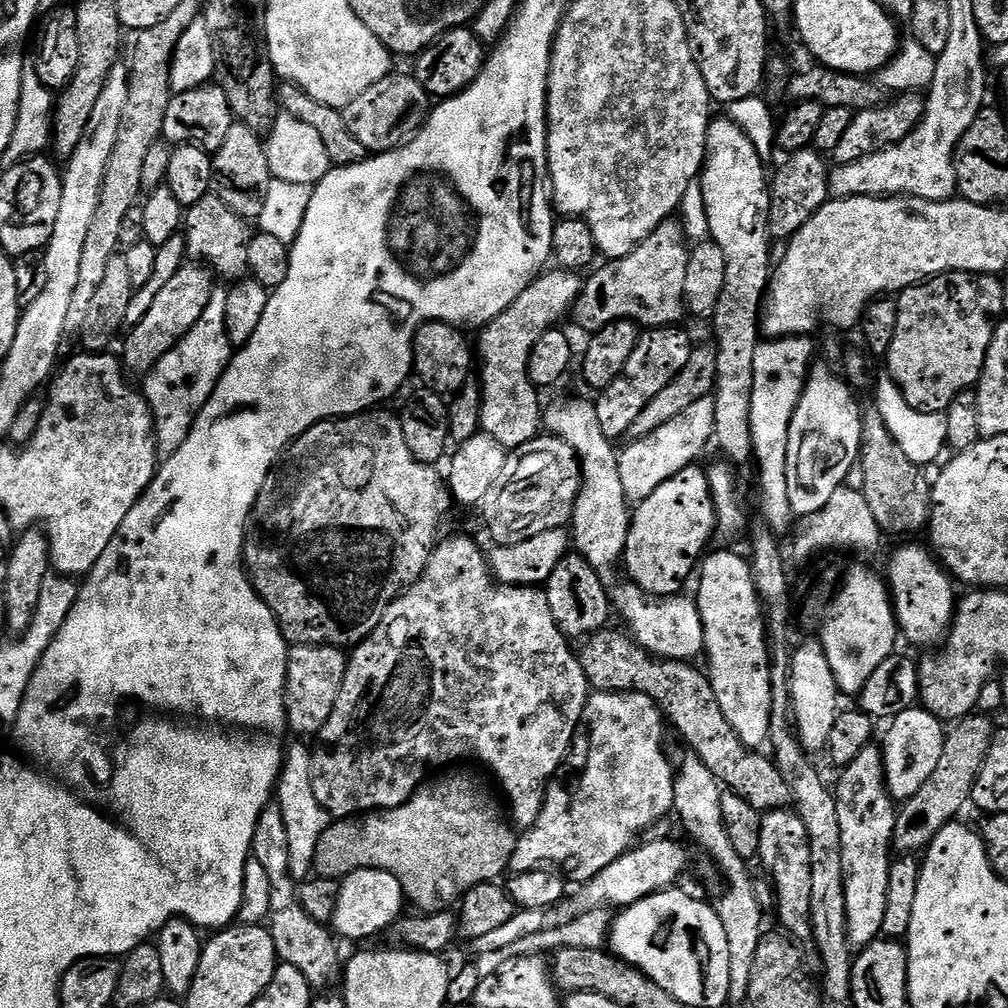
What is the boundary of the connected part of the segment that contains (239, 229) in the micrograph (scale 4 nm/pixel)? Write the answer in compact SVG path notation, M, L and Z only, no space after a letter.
M210 194L202 202L184 213L182 235L188 246L187 259L212 269L217 277L229 282L237 282L249 275L248 257L250 242L254 235L249 221L240 216L220 199L219 195Z

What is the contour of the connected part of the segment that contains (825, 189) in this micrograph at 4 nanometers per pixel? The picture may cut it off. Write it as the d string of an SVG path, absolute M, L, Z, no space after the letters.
M809 146L791 153L787 157L788 165L780 172L780 180L773 179L770 184L772 193L772 208L768 212L768 235L773 241L787 242L818 210L830 199L828 178L830 164L825 157L817 152L815 147Z

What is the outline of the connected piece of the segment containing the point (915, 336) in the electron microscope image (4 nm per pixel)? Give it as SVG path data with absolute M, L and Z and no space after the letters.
M944 272L919 284L911 284L899 293L896 300L898 310L898 330L894 330L894 342L886 357L887 375L895 380L906 402L919 412L947 413L950 402L958 394L979 385L980 372L990 350L996 325L1004 312L1004 288L997 277L978 272Z

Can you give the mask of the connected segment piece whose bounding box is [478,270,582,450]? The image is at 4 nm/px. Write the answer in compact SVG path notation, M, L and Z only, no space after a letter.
M567 270L551 271L537 276L530 286L526 286L526 290L522 290L522 294L518 294L518 298L505 312L484 325L479 333L478 356L479 359L480 356L484 359L478 364L478 380L484 393L480 427L506 450L523 449L531 445L531 440L542 432L541 393L528 373L530 354L534 350L534 342L538 342L542 334L553 331L554 326L559 325L556 323L567 312L569 315L580 296L582 280L577 273Z

